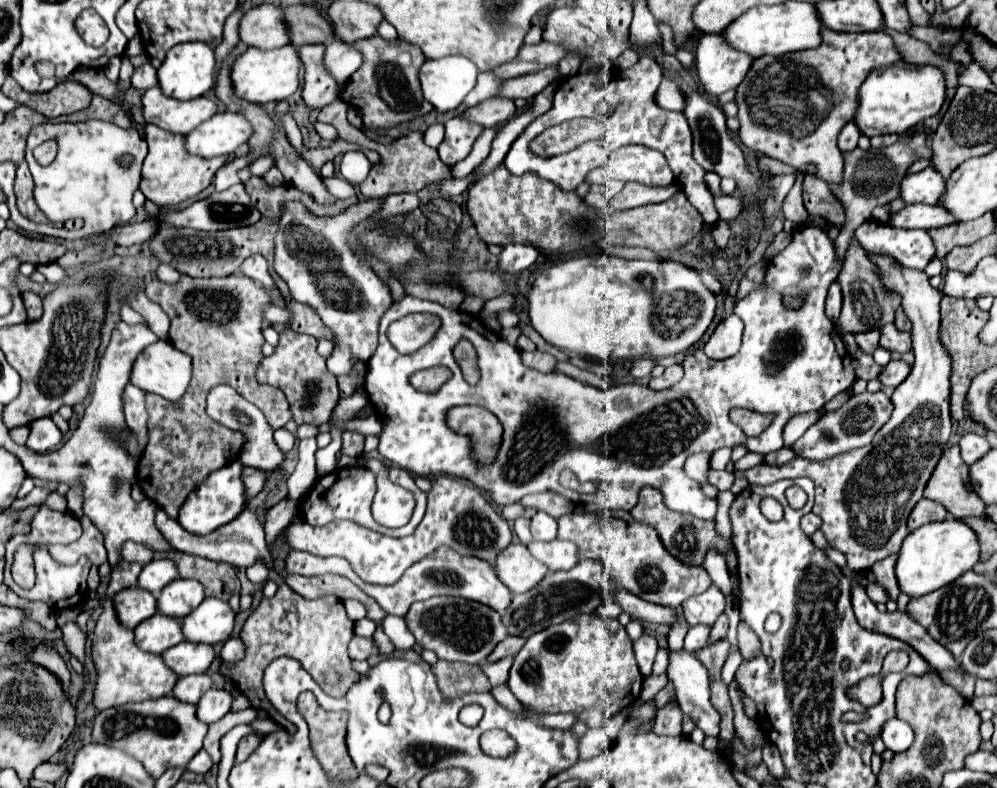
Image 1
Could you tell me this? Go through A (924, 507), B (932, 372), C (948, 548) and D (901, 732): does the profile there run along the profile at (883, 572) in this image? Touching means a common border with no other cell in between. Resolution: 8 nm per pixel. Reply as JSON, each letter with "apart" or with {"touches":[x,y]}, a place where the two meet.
{"A":"apart","B":{"touches":[882,559]},"C":{"touches":[895,574]},"D":"apart"}

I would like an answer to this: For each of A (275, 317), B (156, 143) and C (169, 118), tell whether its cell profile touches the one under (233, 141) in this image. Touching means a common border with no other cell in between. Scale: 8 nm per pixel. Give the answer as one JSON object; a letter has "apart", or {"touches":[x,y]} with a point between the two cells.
{"A":"apart","B":{"touches":[201,155]},"C":{"touches":[203,122]}}

